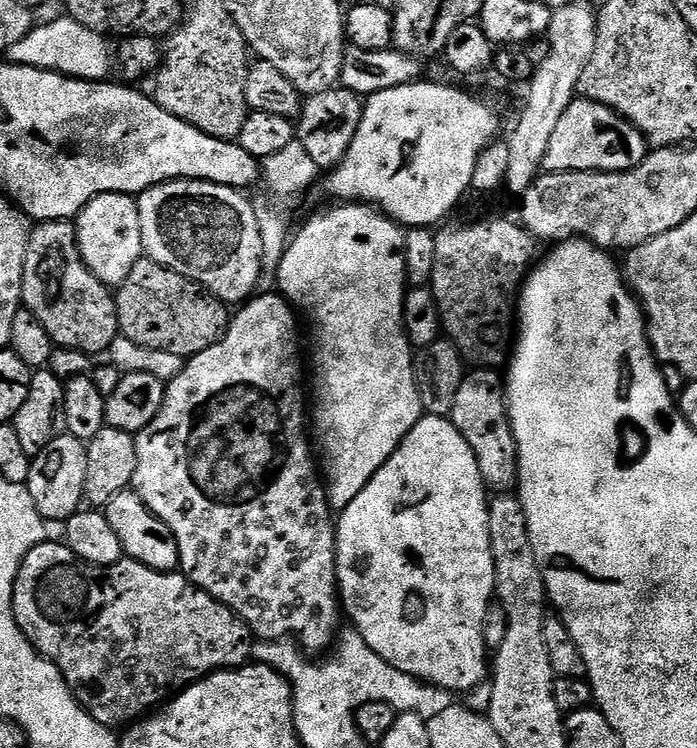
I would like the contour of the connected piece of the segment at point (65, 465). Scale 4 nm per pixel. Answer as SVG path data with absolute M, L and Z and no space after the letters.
M70 435L59 436L46 446L37 456L32 457L27 490L30 498L34 498L34 506L38 514L46 522L63 522L74 513L81 511L85 503L84 486L86 484L86 458L88 450L85 441Z

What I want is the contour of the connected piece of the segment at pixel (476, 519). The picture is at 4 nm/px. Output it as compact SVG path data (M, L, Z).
M421 415L420 420L406 434L406 438L394 450L394 454L370 478L370 482L346 506L344 512L339 513L336 520L336 583L340 593L340 602L343 611L350 619L351 627L362 634L366 646L374 650L390 666L410 674L416 680L423 680L425 684L433 684L444 688L450 693L468 692L480 683L485 683L490 672L490 660L484 657L484 619L488 616L488 607L493 607L496 595L496 571L494 570L494 554L490 546L490 514L488 502L490 493L484 487L482 474L478 470L478 458L474 458L474 450L458 434L451 419L442 416Z

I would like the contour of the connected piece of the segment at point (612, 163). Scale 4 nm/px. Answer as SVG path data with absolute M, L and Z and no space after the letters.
M576 98L558 121L543 163L544 172L628 172L648 157L650 145L626 118L593 100Z

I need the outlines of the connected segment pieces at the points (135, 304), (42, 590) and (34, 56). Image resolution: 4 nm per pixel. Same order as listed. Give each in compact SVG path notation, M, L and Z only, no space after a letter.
M141 258L136 263L126 282L122 282L115 289L114 295L120 323L119 335L130 338L130 342L138 342L150 350L166 350L166 354L191 358L202 354L202 350L210 350L210 346L214 346L228 331L229 305L213 296L201 284L195 284L190 278L147 258Z
M45 542L34 546L26 554L12 587L12 613L26 639L35 646L41 656L45 656L60 671L78 703L100 725L113 730L123 729L125 726L139 721L145 714L151 713L157 706L163 705L169 698L183 692L197 680L203 680L205 676L211 676L214 672L242 668L252 660L254 637L247 622L237 616L235 612L231 612L222 602L218 602L210 594L196 588L179 571L150 570L150 566L142 566L138 561L127 558L119 560L114 566L99 568L77 558L69 550L68 545L63 542L57 542L57 544Z
M71 18L52 20L49 24L33 27L22 42L8 49L6 56L13 64L25 64L31 68L47 68L49 72L61 72L64 76L75 76L77 80L104 82L108 71L114 68L114 52L108 49L109 41L94 30L88 30Z

